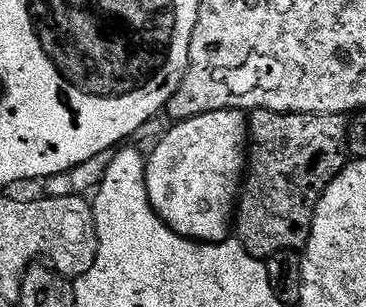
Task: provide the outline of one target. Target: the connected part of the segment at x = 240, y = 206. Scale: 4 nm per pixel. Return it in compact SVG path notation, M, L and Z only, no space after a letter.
M256 110L248 118L248 161L244 171L244 181L236 203L236 238L242 243L253 258L263 260L279 254L285 250L301 252L306 249L306 241L312 232L312 220L322 199L322 193L336 180L336 176L348 164L348 151L350 150L350 122L345 114L289 114L288 112L276 112L275 110Z

